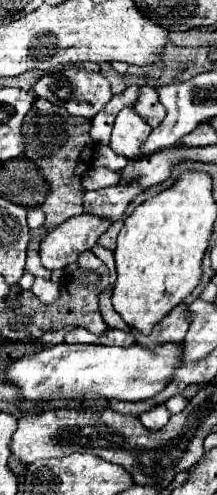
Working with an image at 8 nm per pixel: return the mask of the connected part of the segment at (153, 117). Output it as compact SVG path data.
M143 86L141 88L141 94L139 94L133 110L145 122L149 122L151 128L157 128L163 122L163 118L165 118L165 108L163 108L163 104L157 98L157 90L151 88L151 86Z

